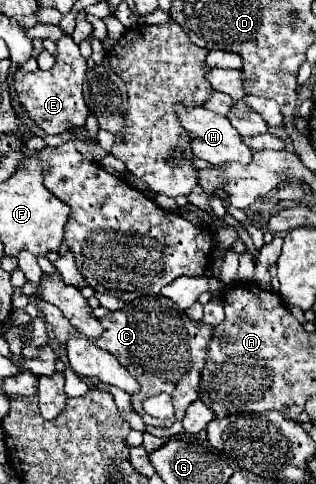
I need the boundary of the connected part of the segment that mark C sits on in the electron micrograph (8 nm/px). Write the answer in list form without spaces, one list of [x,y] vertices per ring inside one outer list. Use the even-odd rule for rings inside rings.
[[[162,296],[136,298],[134,302],[128,302],[122,310],[104,316],[100,324],[104,326],[104,332],[102,336],[98,336],[96,346],[114,354],[140,384],[140,392],[132,394],[130,398],[132,408],[144,418],[148,426],[170,428],[172,422],[182,420],[188,406],[200,398],[200,376],[206,366],[208,344],[214,338],[214,326],[188,318],[184,310],[178,310],[178,306],[170,302],[170,298]],[[160,392],[172,396],[176,412],[170,420],[146,416],[146,412],[142,410],[142,402]]]

